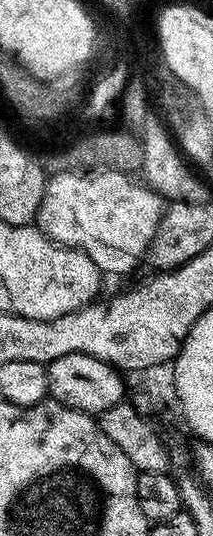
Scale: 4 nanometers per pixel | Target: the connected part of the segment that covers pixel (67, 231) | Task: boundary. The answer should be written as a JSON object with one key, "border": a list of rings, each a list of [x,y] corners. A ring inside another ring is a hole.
{"border":[[[78,171],[55,173],[46,182],[46,190],[38,208],[37,228],[41,229],[56,245],[65,245],[67,249],[78,249],[103,274],[126,273],[134,269],[145,258],[146,248],[152,243],[156,229],[164,212],[163,198],[145,184],[137,185],[124,173],[94,171],[83,175]]]}

